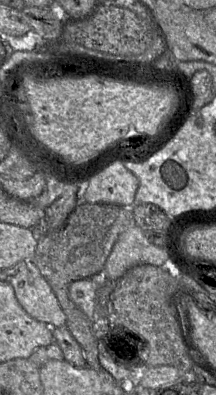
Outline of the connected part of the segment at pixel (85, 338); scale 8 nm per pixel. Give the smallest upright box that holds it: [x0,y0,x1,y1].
[33,202,135,370]

